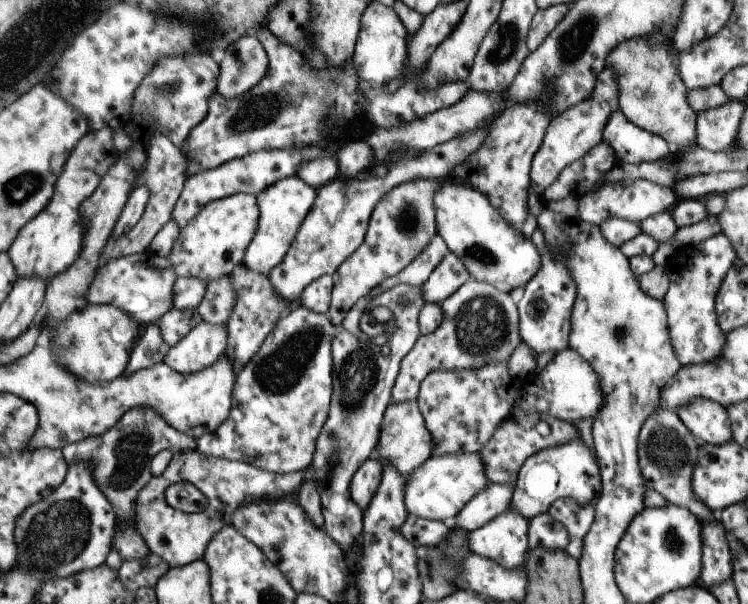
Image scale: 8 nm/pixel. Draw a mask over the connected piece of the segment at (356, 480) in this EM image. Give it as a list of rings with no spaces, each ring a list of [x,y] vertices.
[[[370,456],[359,465],[359,468],[353,473],[351,480],[349,482],[349,498],[353,501],[353,504],[363,512],[377,486],[379,486],[379,481],[381,478],[382,465],[375,456]]]

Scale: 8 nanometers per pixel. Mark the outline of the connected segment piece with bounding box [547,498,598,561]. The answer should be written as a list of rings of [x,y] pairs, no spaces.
[[[561,498],[553,500],[547,509],[547,514],[551,518],[555,518],[559,524],[563,524],[563,528],[568,534],[568,543],[564,550],[576,561],[581,556],[581,542],[591,526],[597,499],[595,498],[593,502],[589,502],[585,506],[579,506],[570,498]]]

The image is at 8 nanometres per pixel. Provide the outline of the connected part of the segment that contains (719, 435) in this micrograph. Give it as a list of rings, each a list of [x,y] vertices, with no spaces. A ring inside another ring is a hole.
[[[691,398],[685,406],[679,406],[674,409],[679,420],[685,425],[685,428],[702,443],[709,443],[715,446],[721,446],[725,442],[732,440],[731,427],[727,413],[721,404],[707,400],[707,398]]]

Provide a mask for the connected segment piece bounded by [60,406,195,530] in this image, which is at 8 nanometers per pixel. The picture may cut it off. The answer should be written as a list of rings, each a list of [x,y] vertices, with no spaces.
[[[141,406],[126,410],[117,420],[117,424],[107,428],[103,434],[87,436],[83,440],[66,444],[60,449],[65,462],[89,462],[91,464],[91,478],[101,494],[107,498],[115,513],[115,526],[125,530],[125,518],[134,511],[134,500],[144,484],[152,477],[149,473],[149,461],[157,452],[169,450],[172,455],[195,448],[194,439],[171,428],[155,410]]]

